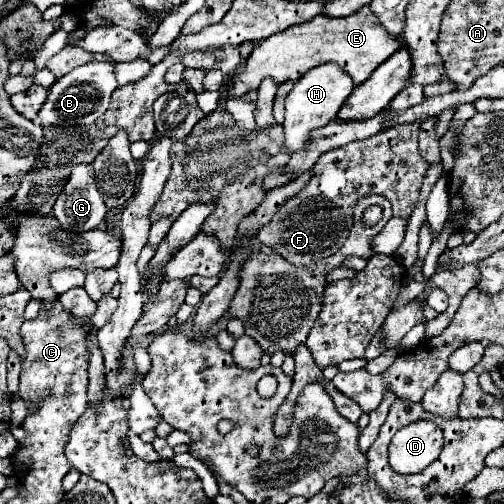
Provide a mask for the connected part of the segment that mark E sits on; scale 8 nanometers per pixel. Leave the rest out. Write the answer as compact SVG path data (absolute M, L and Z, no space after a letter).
M362 6L358 12L346 18L330 18L326 14L318 14L304 24L286 28L284 32L274 34L268 40L260 42L246 60L246 66L240 72L238 70L232 72L236 78L232 94L242 96L244 92L258 88L266 76L274 78L278 84L282 84L284 80L298 80L310 68L326 62L338 64L344 72L352 76L354 84L362 84L396 50L398 50L396 38L386 34L370 6Z

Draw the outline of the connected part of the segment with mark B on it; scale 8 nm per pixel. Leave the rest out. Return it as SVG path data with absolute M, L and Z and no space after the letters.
M90 62L84 66L74 68L68 76L58 78L48 88L48 100L44 102L44 108L40 108L36 120L40 126L88 126L94 124L96 118L100 118L110 104L110 94L118 88L114 78L114 64L112 62Z

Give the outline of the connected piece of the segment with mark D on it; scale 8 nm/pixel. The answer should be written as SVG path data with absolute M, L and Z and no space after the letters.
M416 420L400 428L390 442L390 466L398 474L416 474L442 452L444 434L430 420Z

